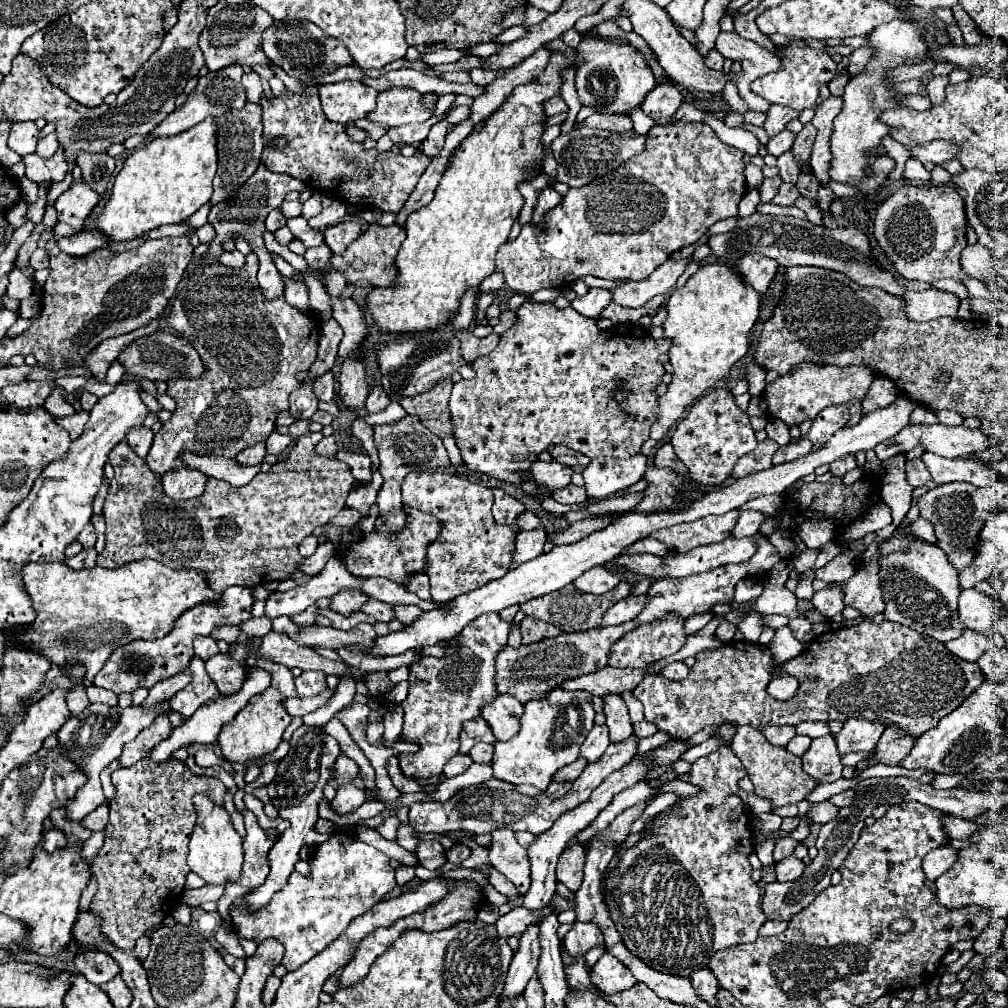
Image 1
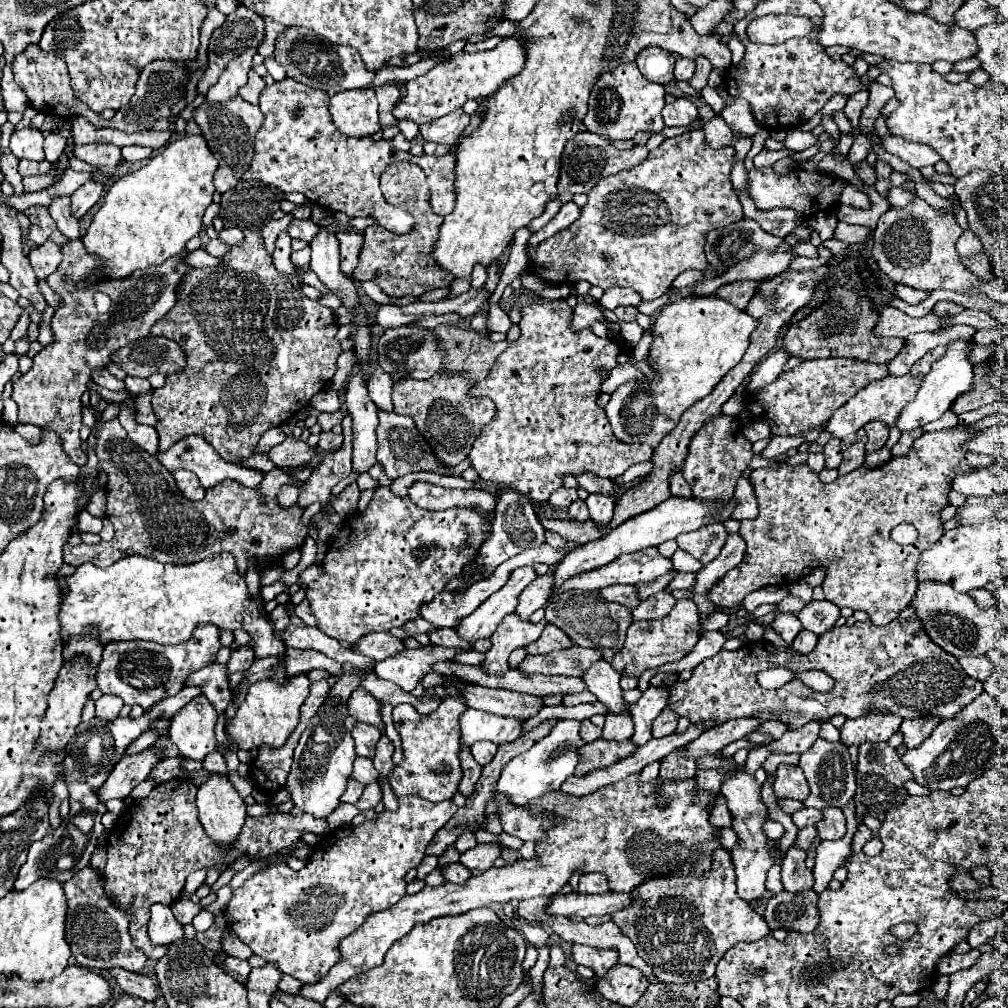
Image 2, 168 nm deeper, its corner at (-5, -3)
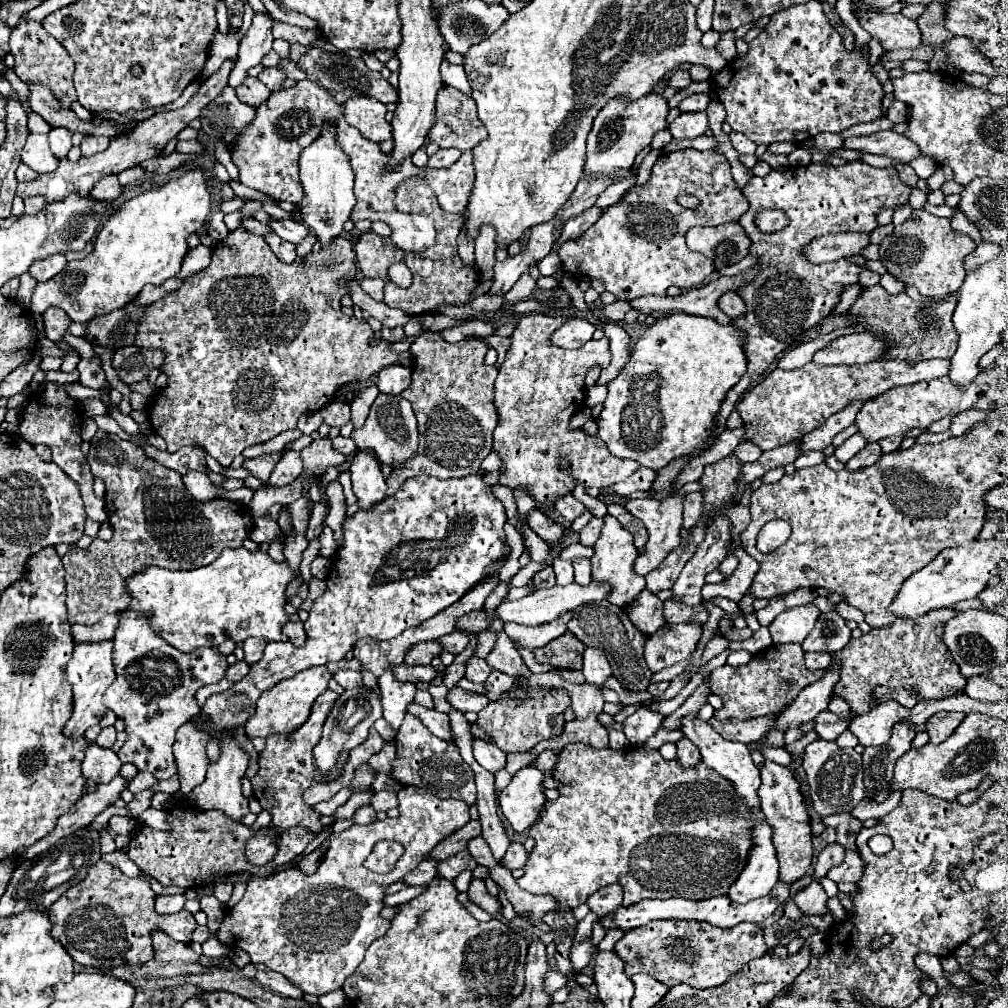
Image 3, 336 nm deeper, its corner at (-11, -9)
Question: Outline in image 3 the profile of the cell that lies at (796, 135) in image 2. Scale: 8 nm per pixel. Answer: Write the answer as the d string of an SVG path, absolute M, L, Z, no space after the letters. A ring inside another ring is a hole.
M880 131L880 133L864 135L864 137L850 137L844 141L844 145L848 149L900 159L904 163L908 163L920 155L920 149L914 141L910 141L908 137L898 135L894 131Z

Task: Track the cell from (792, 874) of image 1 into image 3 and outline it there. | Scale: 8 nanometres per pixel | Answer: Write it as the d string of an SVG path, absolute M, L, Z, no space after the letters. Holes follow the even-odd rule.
M810 883L806 889L802 889L800 893L796 893L794 903L798 905L798 909L804 915L826 915L828 913L828 895L822 889L820 883Z

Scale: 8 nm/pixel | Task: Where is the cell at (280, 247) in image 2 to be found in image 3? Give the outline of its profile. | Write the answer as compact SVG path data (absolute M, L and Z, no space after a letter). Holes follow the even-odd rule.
M274 233L264 235L264 241L274 251L274 255L278 259L282 259L284 263L290 263L290 261L296 259L296 245L294 243L286 243L284 239L278 239L278 235L274 235Z

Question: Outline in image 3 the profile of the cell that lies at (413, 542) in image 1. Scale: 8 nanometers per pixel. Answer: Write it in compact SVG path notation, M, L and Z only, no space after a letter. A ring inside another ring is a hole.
M476 471L462 479L438 479L432 475L418 475L408 479L394 495L386 497L370 515L358 511L344 521L344 547L338 551L330 577L326 579L328 589L314 601L306 629L306 643L296 647L288 642L270 642L264 649L264 657L252 665L250 675L234 683L228 691L212 695L200 709L206 717L202 731L220 735L226 729L244 725L256 711L258 697L272 689L278 681L294 677L296 673L340 661L362 637L372 639L394 639L410 627L434 617L442 609L450 607L472 587L498 573L504 559L510 555L504 533L506 513L504 505L494 497L492 487L484 483L484 471Z

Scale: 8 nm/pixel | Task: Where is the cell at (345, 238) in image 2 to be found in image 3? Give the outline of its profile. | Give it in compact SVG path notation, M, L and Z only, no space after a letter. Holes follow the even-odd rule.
M244 227L230 231L224 241L218 241L212 247L210 265L206 269L194 273L192 277L188 277L184 281L184 285L180 289L172 291L170 295L166 295L166 299L162 299L162 303L154 303L154 307L148 307L144 317L142 317L142 323L138 325L138 331L136 331L134 345L138 345L138 347L160 347L166 355L160 371L168 377L168 385L152 397L152 407L148 411L148 419L150 419L152 427L156 429L156 433L168 443L168 451L176 453L180 447L186 447L186 445L202 445L222 467L230 467L232 459L236 455L240 455L246 447L266 443L282 431L296 429L300 415L320 411L324 405L328 405L332 401L332 397L336 395L336 391L342 385L352 383L352 381L366 381L370 375L374 375L374 373L378 373L384 367L390 367L394 363L410 367L412 365L412 353L410 351L394 353L390 349L390 343L384 339L380 339L378 343L372 345L370 339L372 339L374 331L370 329L370 325L364 325L362 321L352 319L340 311L340 299L342 299L342 295L346 295L346 289L342 287L342 279L354 279L354 277L356 277L354 249L352 249L352 243L348 239L342 239L342 237L334 239L330 245L324 245L318 253L310 253L306 259L296 257L294 263L282 263L270 251L264 237L248 233Z

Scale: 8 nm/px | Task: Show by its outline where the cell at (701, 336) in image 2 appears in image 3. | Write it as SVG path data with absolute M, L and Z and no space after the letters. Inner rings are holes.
M674 313L648 327L634 345L628 363L606 389L608 397L598 423L598 437L610 453L620 459L632 459L648 469L662 469L678 457L692 457L702 451L716 429L716 417L726 393L746 373L746 355L742 351L742 333L732 325L720 325L708 317Z

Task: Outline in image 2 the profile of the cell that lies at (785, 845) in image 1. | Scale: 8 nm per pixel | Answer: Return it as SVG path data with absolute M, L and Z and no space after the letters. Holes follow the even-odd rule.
M804 827L804 829L798 833L794 845L796 845L798 849L802 849L802 851L808 851L808 847L810 847L812 841L814 841L814 837L816 837L816 827Z

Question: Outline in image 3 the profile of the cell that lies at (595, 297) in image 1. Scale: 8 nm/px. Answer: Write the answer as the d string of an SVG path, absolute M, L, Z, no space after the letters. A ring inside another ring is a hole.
M570 319L566 321L560 329L556 329L550 337L550 341L556 347L564 347L564 349L578 349L582 347L586 341L592 339L592 333L596 331L596 327L584 319Z

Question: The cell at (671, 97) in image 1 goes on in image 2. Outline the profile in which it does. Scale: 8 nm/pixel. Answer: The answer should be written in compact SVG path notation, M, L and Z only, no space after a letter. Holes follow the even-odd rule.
M682 95L674 103L670 103L662 109L662 117L664 117L664 123L670 127L672 125L688 125L694 121L694 117L698 117L698 109L690 97Z

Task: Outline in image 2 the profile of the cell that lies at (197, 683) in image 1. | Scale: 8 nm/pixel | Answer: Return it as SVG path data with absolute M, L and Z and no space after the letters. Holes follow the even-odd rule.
M198 695L184 705L176 717L172 717L170 739L184 757L202 761L218 745L214 737L216 719L218 711L212 703L204 695Z

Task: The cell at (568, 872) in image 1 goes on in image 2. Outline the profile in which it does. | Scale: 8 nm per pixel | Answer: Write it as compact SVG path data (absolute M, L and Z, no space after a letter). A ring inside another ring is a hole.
M584 873L580 877L578 891L594 895L594 893L608 893L610 889L608 889L608 881L606 881L606 877L602 873Z

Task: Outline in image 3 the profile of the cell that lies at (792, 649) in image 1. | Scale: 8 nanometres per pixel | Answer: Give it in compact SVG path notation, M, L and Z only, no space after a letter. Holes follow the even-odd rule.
M814 603L792 607L784 613L780 613L772 623L770 623L770 635L772 643L802 643L808 633L814 629L814 623L820 615L820 609Z

